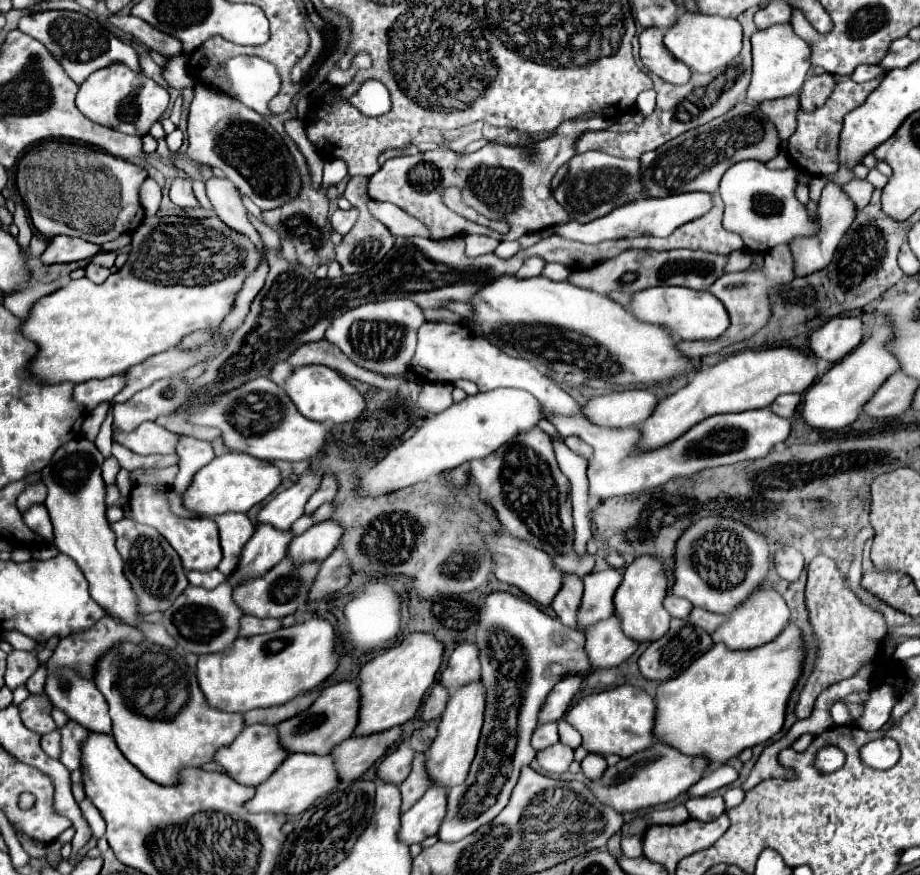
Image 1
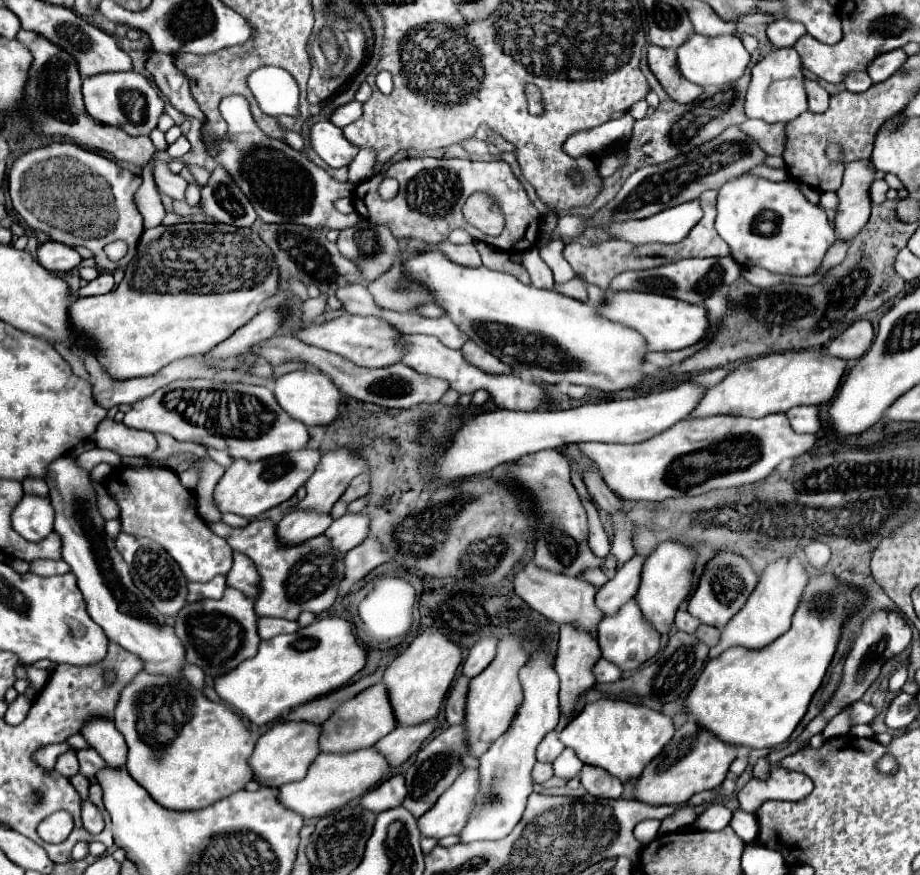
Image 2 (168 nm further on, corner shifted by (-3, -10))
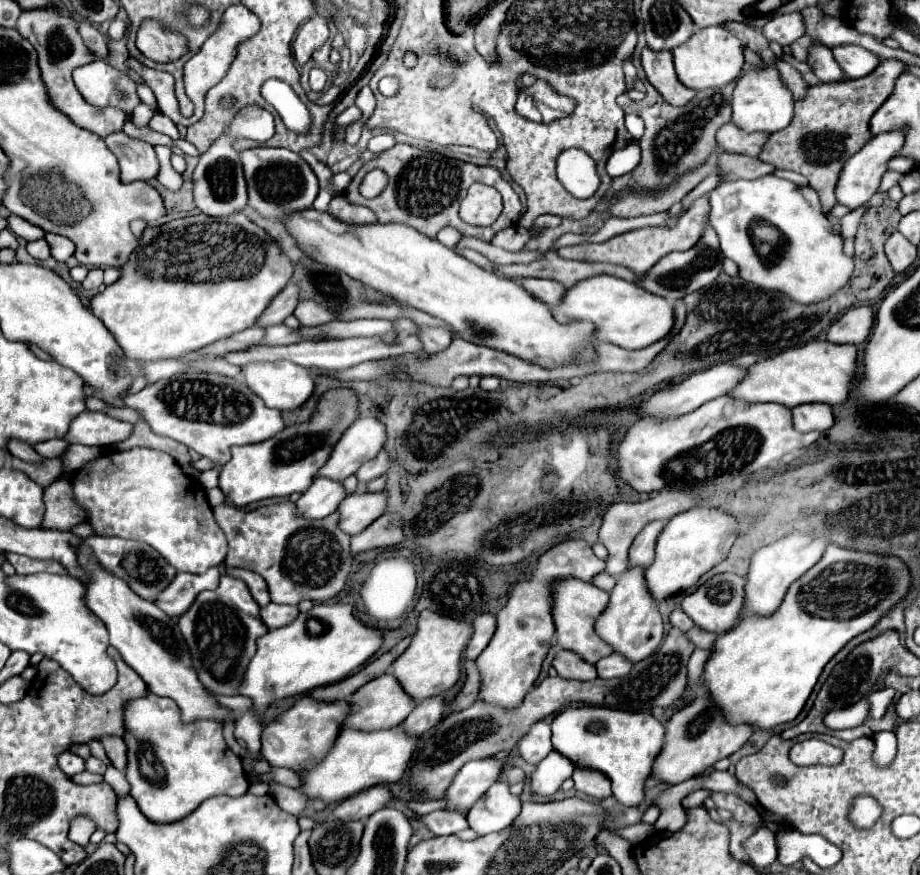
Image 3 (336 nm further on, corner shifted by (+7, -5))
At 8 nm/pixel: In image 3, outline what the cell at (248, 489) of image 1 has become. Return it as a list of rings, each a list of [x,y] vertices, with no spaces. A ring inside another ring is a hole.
[[[329,390],[313,418],[305,424],[285,428],[271,440],[251,444],[251,446],[233,446],[231,460],[221,468],[219,488],[233,506],[247,506],[275,496],[289,496],[293,492],[305,492],[313,482],[313,476],[329,458],[333,444],[339,440],[341,432],[349,428],[359,416],[357,398],[353,390]]]

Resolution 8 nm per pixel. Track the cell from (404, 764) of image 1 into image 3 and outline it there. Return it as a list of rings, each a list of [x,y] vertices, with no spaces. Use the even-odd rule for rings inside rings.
[[[377,784],[373,788],[367,788],[347,800],[343,800],[341,804],[335,806],[333,816],[337,816],[339,820],[363,820],[369,818],[373,812],[389,806],[395,800],[393,792],[389,790],[389,786],[385,784]]]

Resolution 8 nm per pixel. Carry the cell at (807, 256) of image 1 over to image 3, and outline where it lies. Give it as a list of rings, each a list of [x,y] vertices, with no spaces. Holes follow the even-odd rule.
[[[897,130],[887,132],[887,134],[881,134],[881,136],[873,136],[871,142],[867,142],[855,156],[845,160],[843,170],[839,174],[839,180],[837,180],[837,186],[835,186],[837,202],[847,206],[849,210],[857,210],[857,208],[865,206],[867,200],[877,192],[881,176],[887,170],[887,162],[899,152],[901,144],[903,144],[903,132],[897,132]]]

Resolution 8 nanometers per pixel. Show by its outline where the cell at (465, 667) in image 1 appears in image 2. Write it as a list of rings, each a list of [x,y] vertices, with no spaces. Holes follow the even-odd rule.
[[[489,635],[489,637],[483,637],[481,641],[477,641],[473,645],[473,649],[469,651],[469,657],[463,665],[463,675],[467,677],[475,677],[479,675],[495,657],[495,651],[497,651],[497,637],[495,635]]]

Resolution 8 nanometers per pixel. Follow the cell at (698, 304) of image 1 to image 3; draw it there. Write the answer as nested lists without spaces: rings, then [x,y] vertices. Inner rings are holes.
[[[601,274],[571,286],[563,296],[563,302],[553,308],[553,314],[561,322],[569,322],[569,320],[593,322],[597,326],[595,336],[599,342],[605,340],[621,348],[635,350],[635,348],[647,348],[671,332],[675,324],[673,308],[675,308],[673,300],[655,296],[633,282],[609,274]]]

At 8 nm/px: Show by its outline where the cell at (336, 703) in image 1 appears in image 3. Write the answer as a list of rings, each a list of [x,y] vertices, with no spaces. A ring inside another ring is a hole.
[[[383,674],[369,684],[361,686],[351,698],[349,698],[349,714],[343,722],[343,728],[353,728],[361,732],[375,732],[375,730],[385,730],[385,728],[395,728],[399,726],[405,716],[415,708],[415,702],[403,692],[399,682],[391,674]]]

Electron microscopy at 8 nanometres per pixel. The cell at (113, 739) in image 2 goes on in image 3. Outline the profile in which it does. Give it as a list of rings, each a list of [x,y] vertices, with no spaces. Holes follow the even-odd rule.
[[[101,736],[99,740],[105,746],[105,752],[107,752],[107,758],[111,760],[111,764],[117,770],[123,770],[125,764],[127,764],[127,756],[125,756],[127,748],[125,748],[123,738],[119,738],[119,736]]]

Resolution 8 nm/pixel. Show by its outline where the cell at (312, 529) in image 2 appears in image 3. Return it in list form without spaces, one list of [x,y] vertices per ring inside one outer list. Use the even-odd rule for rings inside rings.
[[[321,478],[315,480],[307,488],[307,492],[301,494],[301,498],[295,502],[295,512],[297,516],[307,520],[321,520],[333,514],[343,498],[345,498],[345,488],[341,482]]]

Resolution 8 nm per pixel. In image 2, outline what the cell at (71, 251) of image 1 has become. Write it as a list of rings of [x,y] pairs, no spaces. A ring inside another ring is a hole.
[[[49,241],[37,249],[37,261],[51,273],[65,273],[81,263],[81,255],[63,243]]]

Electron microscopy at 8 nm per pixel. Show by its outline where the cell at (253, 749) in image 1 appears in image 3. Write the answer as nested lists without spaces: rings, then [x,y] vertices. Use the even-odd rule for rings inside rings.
[[[303,696],[289,710],[281,712],[271,724],[263,728],[261,734],[261,758],[271,766],[289,768],[293,772],[301,772],[305,768],[313,768],[321,756],[325,756],[325,748],[333,744],[333,736],[337,736],[341,728],[341,720],[345,720],[345,712],[349,710],[347,702],[341,700],[337,704],[317,704]]]

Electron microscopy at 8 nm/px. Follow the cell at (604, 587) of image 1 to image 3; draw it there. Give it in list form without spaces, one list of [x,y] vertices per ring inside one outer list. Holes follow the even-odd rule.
[[[653,522],[643,528],[643,532],[637,534],[629,548],[629,568],[647,568],[653,562],[653,552],[655,552],[655,540],[661,532],[665,522]]]

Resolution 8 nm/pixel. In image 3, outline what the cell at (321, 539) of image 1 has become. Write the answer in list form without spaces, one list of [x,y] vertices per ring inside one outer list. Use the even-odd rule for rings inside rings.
[[[385,492],[351,494],[339,504],[339,530],[349,536],[357,536],[365,526],[377,520],[385,512]]]

